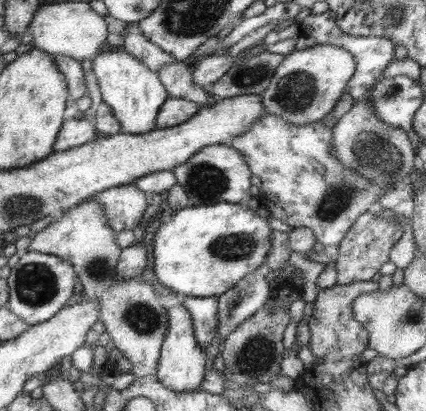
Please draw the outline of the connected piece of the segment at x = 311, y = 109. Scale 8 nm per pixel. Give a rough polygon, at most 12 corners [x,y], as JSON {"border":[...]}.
{"border":[[345,48],[286,55],[261,93],[267,114],[322,121],[356,70]]}

